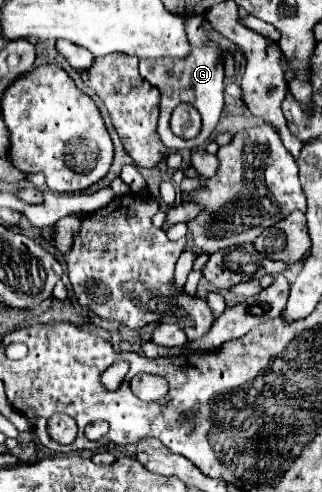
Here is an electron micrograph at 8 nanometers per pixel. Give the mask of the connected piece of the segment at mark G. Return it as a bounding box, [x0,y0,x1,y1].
[139,42,225,152]

